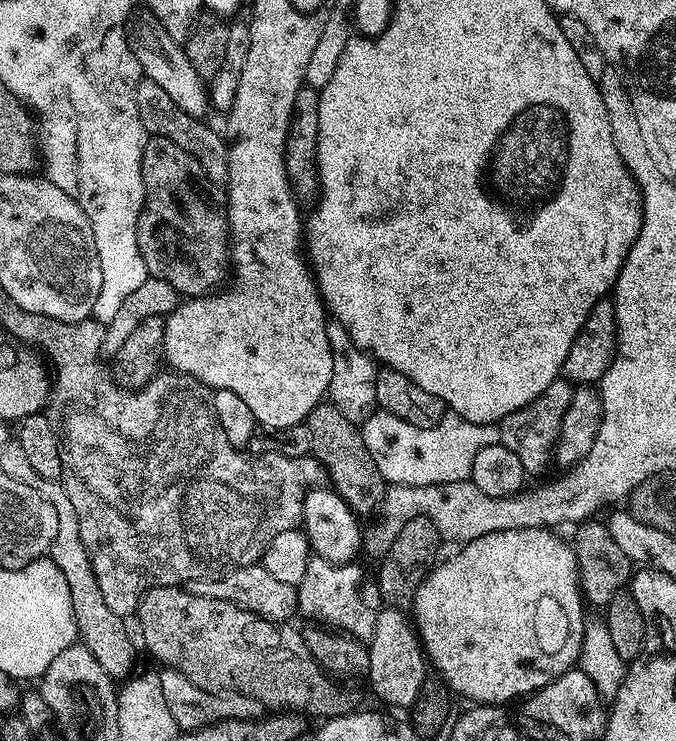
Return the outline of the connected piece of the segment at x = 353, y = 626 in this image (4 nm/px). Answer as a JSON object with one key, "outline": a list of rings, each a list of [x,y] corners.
{"outline":[[[313,555],[306,566],[306,574],[296,589],[297,602],[301,613],[305,612],[306,615],[312,616],[308,618],[315,618],[325,625],[347,632],[356,640],[368,642],[371,641],[374,634],[378,608],[377,605],[368,604],[367,598],[364,597],[364,572],[358,565],[359,563],[356,562],[332,564],[329,560],[323,560],[322,557]]]}

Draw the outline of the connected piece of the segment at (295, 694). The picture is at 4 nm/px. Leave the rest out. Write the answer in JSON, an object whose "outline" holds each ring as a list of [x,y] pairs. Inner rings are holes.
{"outline":[[[180,586],[152,588],[145,592],[136,606],[134,616],[140,619],[140,632],[144,635],[149,654],[161,660],[161,665],[180,672],[198,686],[241,692],[263,704],[265,709],[302,712],[309,718],[351,716],[357,711],[355,694],[343,688],[339,679],[333,678],[320,667],[304,644],[303,635],[299,631],[295,632],[287,623],[272,623],[229,601],[195,596],[184,592]]]}

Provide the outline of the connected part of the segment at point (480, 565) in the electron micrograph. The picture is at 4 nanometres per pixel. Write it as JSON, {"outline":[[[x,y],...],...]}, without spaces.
{"outline":[[[519,528],[518,530],[502,530],[494,534],[486,534],[482,538],[474,538],[470,543],[459,549],[460,556],[452,556],[440,565],[433,567],[418,586],[416,603],[414,605],[414,627],[419,635],[420,643],[426,653],[427,659],[440,671],[439,679],[453,688],[451,691],[457,697],[465,696],[480,706],[501,706],[515,696],[527,697],[539,688],[545,688],[551,680],[557,680],[561,674],[568,672],[580,659],[582,638],[586,627],[584,608],[586,601],[580,591],[580,571],[576,565],[576,555],[572,553],[572,545],[564,540],[555,531],[547,528]]]}

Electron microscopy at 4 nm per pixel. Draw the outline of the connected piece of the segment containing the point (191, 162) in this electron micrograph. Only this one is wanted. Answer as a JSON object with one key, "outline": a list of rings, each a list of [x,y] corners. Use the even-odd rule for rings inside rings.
{"outline":[[[148,136],[142,150],[142,182],[144,183],[144,208],[140,211],[136,233],[146,270],[153,280],[170,282],[184,298],[212,296],[225,287],[224,279],[230,276],[230,233],[228,206],[215,196],[202,166],[182,146],[174,146],[170,138]]]}

